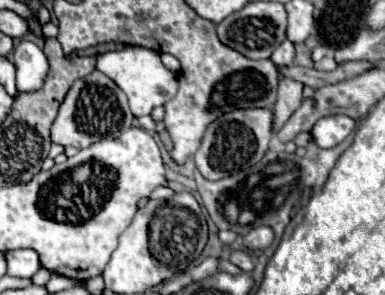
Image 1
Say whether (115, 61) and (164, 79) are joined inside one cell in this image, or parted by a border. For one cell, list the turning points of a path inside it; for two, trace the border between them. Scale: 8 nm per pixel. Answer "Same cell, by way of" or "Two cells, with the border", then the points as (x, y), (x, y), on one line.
Same cell, by way of (139, 68)

